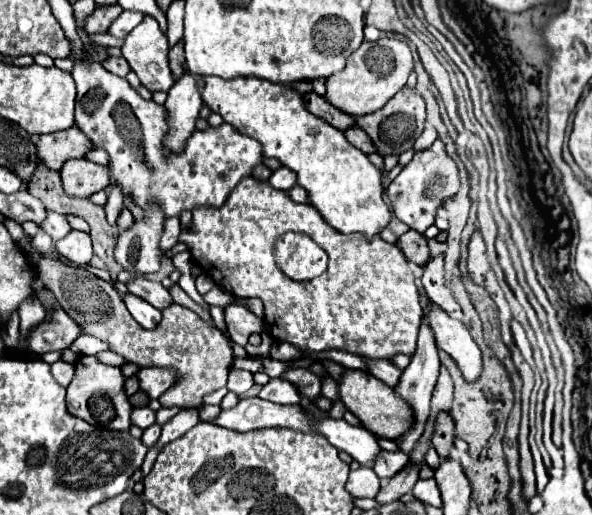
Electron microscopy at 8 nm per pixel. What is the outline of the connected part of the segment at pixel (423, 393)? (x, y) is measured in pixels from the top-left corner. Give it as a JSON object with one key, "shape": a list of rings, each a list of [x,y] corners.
{"shape":[[[421,288],[421,304],[423,304],[423,318],[421,318],[421,330],[419,330],[419,340],[417,340],[417,350],[413,354],[413,360],[411,364],[403,370],[403,376],[401,376],[401,382],[399,382],[399,388],[395,388],[395,392],[407,400],[413,408],[415,408],[415,428],[411,432],[407,432],[405,436],[401,436],[397,442],[397,446],[401,448],[401,452],[409,454],[411,448],[417,444],[419,436],[423,434],[423,428],[425,428],[425,422],[427,422],[427,416],[429,416],[429,402],[431,402],[431,392],[435,388],[435,380],[439,376],[439,356],[437,356],[437,344],[435,344],[435,336],[433,336],[433,330],[429,326],[429,320],[427,320],[427,314],[429,314],[429,298],[425,294],[425,290]]]}

